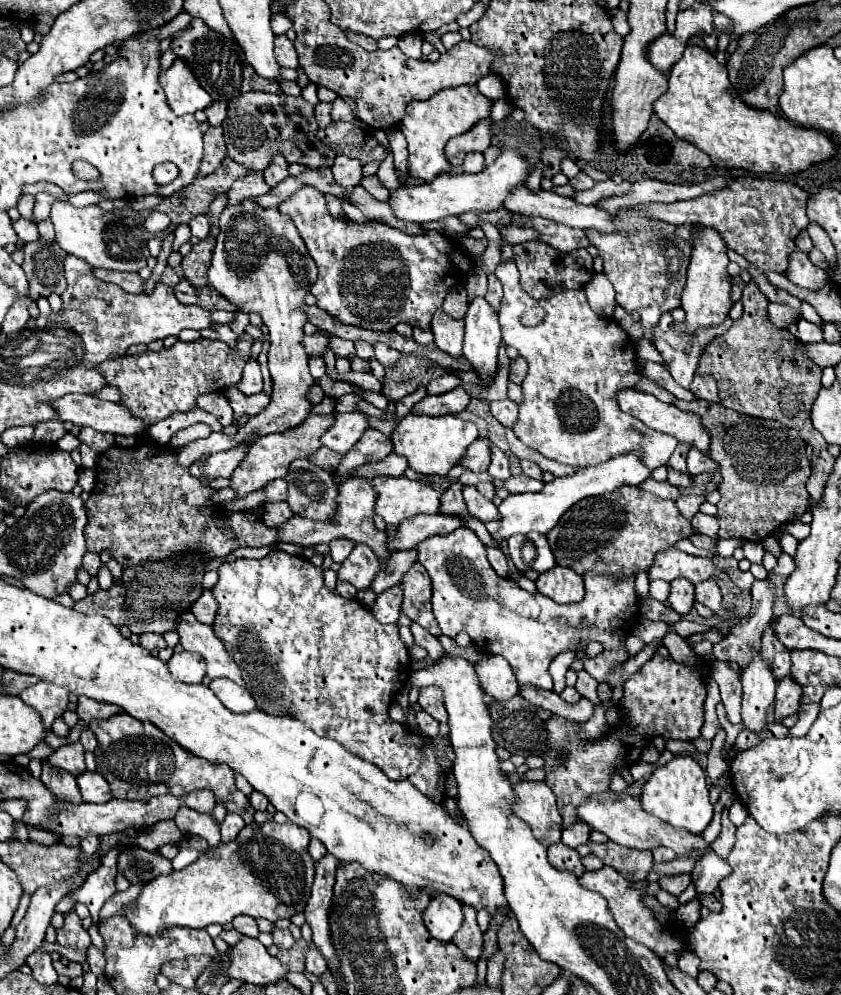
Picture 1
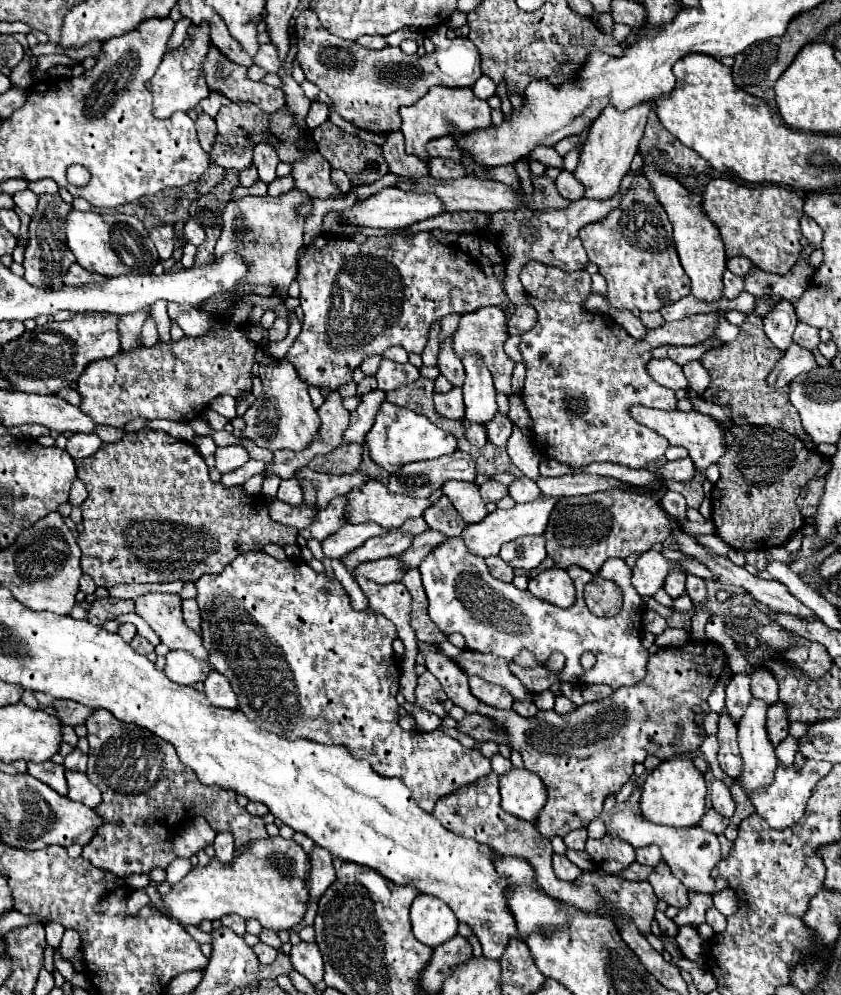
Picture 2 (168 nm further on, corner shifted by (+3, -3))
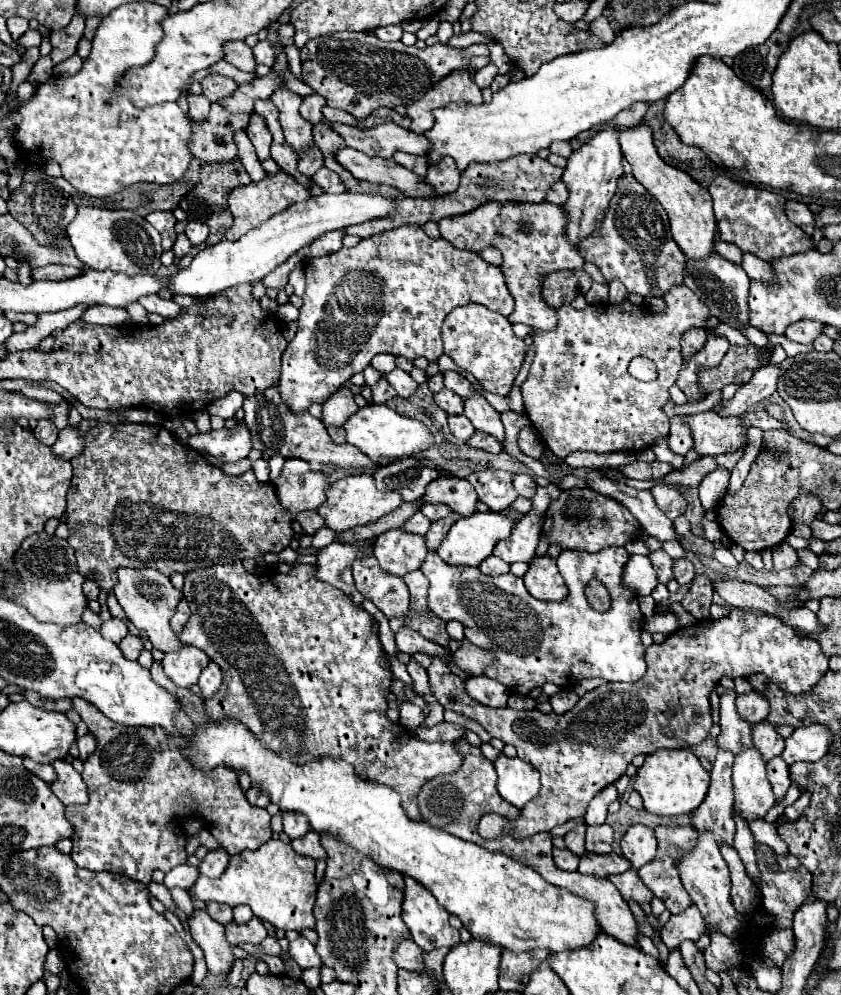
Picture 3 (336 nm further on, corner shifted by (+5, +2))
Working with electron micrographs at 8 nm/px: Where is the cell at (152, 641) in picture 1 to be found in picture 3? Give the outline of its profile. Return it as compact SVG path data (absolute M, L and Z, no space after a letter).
M128 634L118 646L120 646L124 658L128 658L128 660L136 660L140 656L140 652L142 652L142 640L132 636L132 634Z

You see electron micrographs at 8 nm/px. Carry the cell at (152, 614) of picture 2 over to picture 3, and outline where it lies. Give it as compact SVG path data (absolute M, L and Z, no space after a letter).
M118 568L116 576L118 576L118 584L110 592L118 598L118 604L124 608L130 622L138 630L146 632L146 636L150 638L154 648L158 648L162 652L170 652L170 650L180 648L182 642L176 638L176 632L172 632L168 622L172 618L172 612L176 612L176 606L182 598L182 592L176 590L162 572L156 572L152 568L140 568L140 570Z

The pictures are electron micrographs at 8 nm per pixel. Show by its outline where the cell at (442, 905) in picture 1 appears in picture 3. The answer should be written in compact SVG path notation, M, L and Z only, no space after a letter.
M404 876L404 884L402 918L412 934L412 940L424 952L442 946L456 946L460 942L460 932L450 926L448 912L422 884L418 884L410 876Z

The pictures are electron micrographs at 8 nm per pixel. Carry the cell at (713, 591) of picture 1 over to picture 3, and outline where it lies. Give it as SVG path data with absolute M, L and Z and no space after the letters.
M690 558L674 560L672 572L674 572L674 580L676 580L678 584L690 584L692 578L694 578L694 566L692 566Z

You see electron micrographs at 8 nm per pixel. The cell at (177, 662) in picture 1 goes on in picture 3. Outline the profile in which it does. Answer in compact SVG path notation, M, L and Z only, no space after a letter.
M180 646L178 650L166 652L162 666L164 674L182 688L190 688L198 682L200 672L206 668L210 658L196 646Z

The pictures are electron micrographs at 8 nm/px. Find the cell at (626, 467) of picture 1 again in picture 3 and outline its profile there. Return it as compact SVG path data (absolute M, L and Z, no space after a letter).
M474 512L472 516L464 516L460 518L446 534L446 538L442 540L442 544L438 546L436 554L446 562L446 564L452 564L452 566L480 566L482 560L486 560L496 542L510 536L510 530L512 530L514 522L510 518L506 518L504 514L498 514L498 512Z

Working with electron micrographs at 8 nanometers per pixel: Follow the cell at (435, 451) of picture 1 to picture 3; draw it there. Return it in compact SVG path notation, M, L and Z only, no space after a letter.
M368 404L368 406L360 408L354 416L350 416L344 422L344 430L346 430L346 442L360 448L374 462L378 462L380 458L400 460L404 456L418 454L418 452L430 448L434 442L432 434L428 432L428 428L422 422L418 422L414 418L404 418L384 404Z

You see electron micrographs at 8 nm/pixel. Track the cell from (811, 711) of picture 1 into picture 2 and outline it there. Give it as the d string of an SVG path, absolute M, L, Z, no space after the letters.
M788 735L788 737L776 747L776 757L778 757L778 761L780 761L784 767L788 767L788 765L794 763L796 751L798 751L798 739L794 739L794 737Z

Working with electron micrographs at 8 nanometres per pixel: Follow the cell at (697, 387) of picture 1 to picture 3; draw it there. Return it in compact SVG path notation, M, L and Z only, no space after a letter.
M692 328L692 330L686 332L686 334L682 336L682 340L680 340L680 344L682 344L682 356L684 356L684 358L694 356L696 350L704 346L704 342L706 342L706 330L702 330L702 328Z

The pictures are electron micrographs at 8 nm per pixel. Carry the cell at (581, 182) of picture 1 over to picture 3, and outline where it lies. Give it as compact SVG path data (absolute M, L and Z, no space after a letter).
M558 180L550 190L548 190L548 196L544 198L546 202L550 204L556 204L556 206L562 206L566 200L568 200L568 190L566 190L566 184L562 180Z

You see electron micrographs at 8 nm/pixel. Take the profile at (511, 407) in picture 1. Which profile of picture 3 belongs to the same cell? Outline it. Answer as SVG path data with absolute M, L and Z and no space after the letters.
M474 432L472 438L466 444L472 446L472 448L478 448L478 450L486 450L490 454L500 454L502 452L502 444L496 442L496 438L484 434L484 432Z

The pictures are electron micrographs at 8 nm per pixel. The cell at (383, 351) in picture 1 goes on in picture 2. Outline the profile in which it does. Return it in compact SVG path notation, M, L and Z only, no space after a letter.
M382 359L376 381L380 391L392 391L404 383L412 383L420 377L420 371L412 363L396 363L392 359Z

